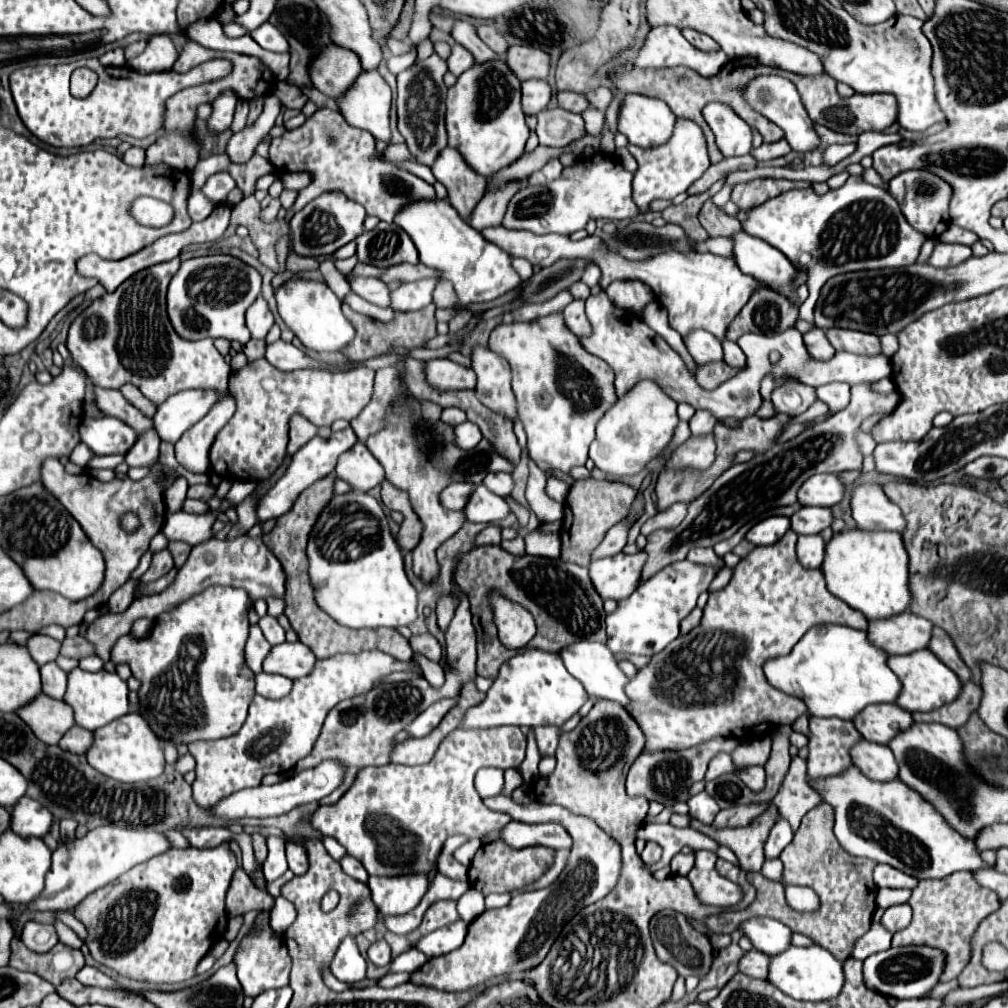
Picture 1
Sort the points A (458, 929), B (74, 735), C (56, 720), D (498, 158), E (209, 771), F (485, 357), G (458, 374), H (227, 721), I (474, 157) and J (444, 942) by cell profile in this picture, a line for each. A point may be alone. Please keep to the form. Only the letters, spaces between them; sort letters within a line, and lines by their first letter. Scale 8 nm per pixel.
A J
B
C
D I
E
F
G
H

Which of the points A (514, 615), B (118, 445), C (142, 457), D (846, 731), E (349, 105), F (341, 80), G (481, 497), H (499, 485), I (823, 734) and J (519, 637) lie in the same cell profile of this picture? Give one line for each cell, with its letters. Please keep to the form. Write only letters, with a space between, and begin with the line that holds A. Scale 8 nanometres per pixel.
A J
B
C
D I
E
F
G
H

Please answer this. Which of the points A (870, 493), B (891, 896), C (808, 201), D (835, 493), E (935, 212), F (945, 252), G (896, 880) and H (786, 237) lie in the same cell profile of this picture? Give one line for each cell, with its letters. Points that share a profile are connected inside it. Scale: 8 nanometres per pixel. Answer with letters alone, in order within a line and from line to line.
A
B
C H
D
E
F
G

